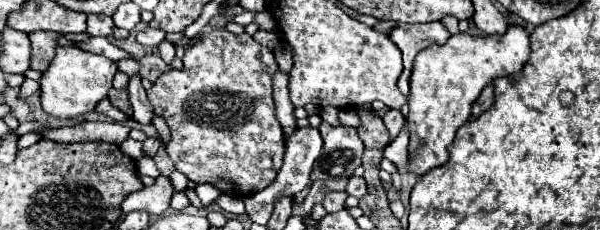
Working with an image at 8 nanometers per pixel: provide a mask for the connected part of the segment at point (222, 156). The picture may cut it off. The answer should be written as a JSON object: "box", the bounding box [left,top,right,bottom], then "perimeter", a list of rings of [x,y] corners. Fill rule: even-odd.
{"box":[147,29,285,197],"perimeter":[[[217,29],[203,35],[189,47],[183,57],[183,65],[185,67],[181,71],[171,69],[163,73],[147,91],[155,113],[163,115],[169,125],[171,141],[165,145],[165,149],[177,171],[187,175],[189,181],[197,185],[211,183],[223,193],[239,197],[265,189],[269,183],[273,183],[277,171],[281,169],[281,155],[285,151],[285,135],[275,117],[273,103],[273,75],[279,69],[273,53],[255,43],[247,33],[233,35]]]}

